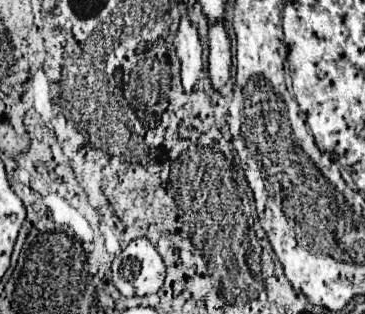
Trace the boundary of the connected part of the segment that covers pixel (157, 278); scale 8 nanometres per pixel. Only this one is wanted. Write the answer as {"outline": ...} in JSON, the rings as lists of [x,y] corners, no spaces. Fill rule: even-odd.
{"outline":[[[141,237],[131,241],[113,261],[113,283],[125,297],[157,293],[165,281],[165,263],[155,245]]]}

